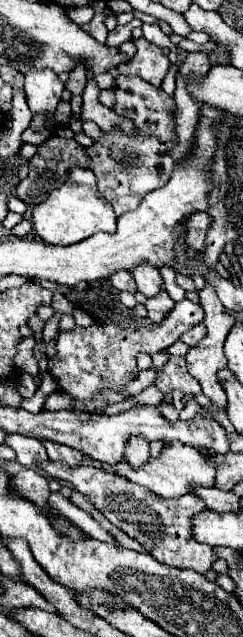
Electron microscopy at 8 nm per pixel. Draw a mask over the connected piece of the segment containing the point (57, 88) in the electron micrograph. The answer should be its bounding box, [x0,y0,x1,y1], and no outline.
[25,69,65,113]

